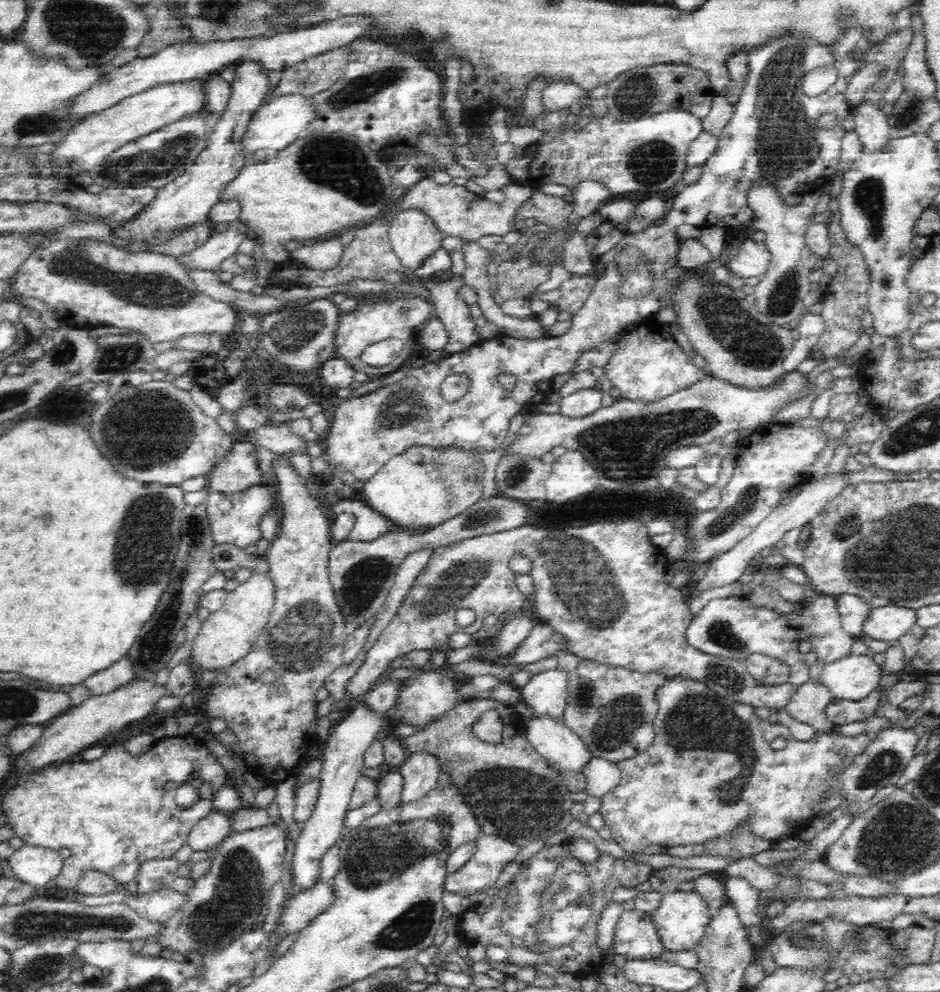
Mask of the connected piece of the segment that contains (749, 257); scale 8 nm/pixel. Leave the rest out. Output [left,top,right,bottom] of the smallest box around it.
[726,239,771,278]

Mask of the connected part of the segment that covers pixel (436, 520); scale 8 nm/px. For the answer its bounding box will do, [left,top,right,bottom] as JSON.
[359,444,495,527]

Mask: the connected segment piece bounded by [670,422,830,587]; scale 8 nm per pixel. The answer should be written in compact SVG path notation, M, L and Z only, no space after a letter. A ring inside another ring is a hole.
M766 422L758 426L749 435L743 437L739 441L738 454L736 459L736 467L732 476L728 480L728 484L718 491L719 500L716 505L709 510L702 511L691 523L690 536L698 539L698 550L694 550L686 556L681 563L681 567L677 567L673 584L675 587L680 587L689 576L686 568L694 563L705 562L712 560L717 553L724 553L731 550L738 542L741 542L750 536L756 526L760 522L764 522L768 518L768 514L773 512L783 500L782 494L785 494L787 489L792 489L797 486L802 486L813 480L817 475L816 463L821 454L828 446L828 432L816 426L796 426L796 425L776 425L772 422Z

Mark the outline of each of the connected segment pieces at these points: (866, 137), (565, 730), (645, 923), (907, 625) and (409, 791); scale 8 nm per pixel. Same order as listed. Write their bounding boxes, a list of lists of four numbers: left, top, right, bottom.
[[854,100,892,155],[520,712,591,770],[611,908,669,959],[861,605,914,644],[396,755,438,806]]

